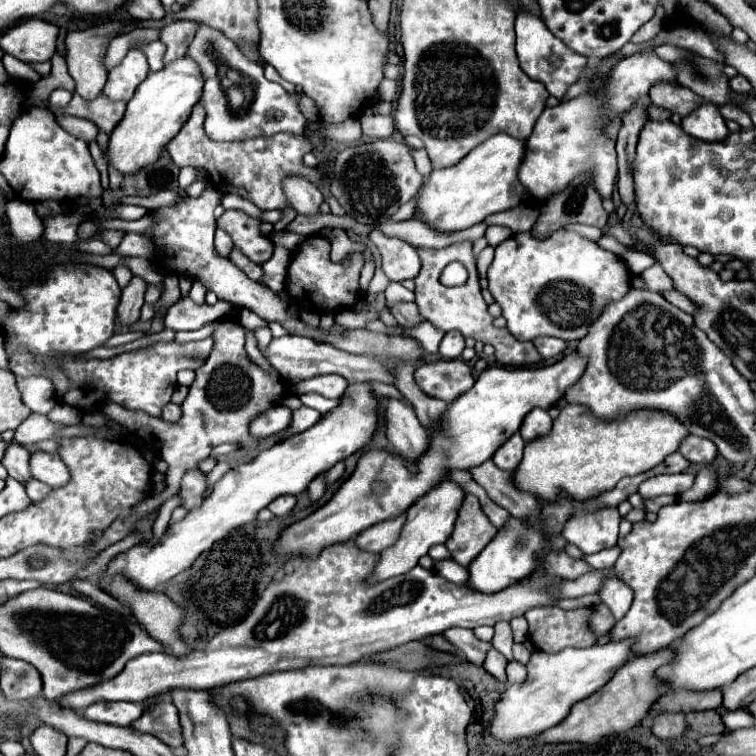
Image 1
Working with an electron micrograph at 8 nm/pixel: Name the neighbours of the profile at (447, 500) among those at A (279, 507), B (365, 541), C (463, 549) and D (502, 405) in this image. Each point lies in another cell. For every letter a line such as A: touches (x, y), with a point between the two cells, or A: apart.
A: apart
B: touches (399, 535)
C: touches (456, 519)
D: touches (424, 493)

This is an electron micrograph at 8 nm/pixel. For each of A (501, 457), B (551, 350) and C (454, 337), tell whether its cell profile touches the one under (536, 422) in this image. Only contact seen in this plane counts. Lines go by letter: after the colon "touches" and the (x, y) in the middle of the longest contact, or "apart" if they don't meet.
A: touches (521, 437)
B: apart
C: apart

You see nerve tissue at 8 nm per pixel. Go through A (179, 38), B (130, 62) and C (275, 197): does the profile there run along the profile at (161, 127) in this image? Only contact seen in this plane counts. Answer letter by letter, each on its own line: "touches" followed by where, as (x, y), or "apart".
A: touches (175, 58)
B: touches (137, 88)
C: touches (184, 124)

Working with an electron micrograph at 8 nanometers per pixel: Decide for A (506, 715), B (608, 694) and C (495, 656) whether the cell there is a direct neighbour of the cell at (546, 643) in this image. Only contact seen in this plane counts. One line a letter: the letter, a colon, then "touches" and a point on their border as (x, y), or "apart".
A: touches (564, 648)
B: apart
C: apart

